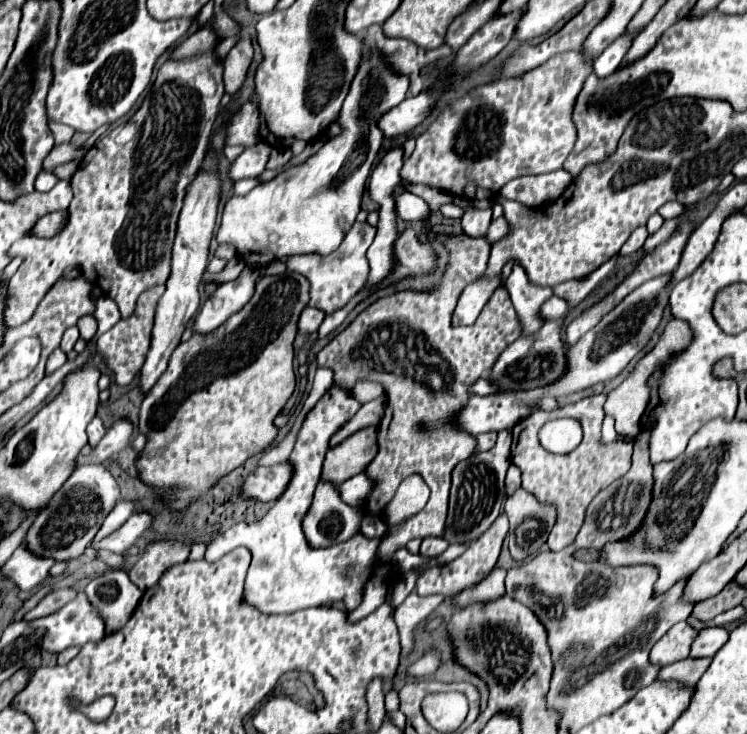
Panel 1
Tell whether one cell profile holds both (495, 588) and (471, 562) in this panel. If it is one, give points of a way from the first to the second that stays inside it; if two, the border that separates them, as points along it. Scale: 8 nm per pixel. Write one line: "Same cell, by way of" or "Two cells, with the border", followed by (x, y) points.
Two cells, with the border (452, 597), (458, 596), (464, 590), (473, 588), (483, 582), (496, 566)

